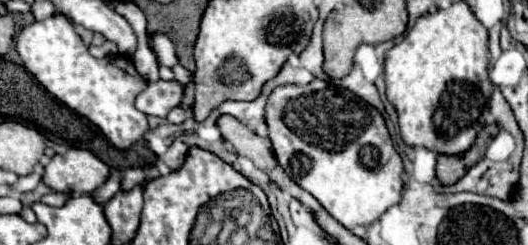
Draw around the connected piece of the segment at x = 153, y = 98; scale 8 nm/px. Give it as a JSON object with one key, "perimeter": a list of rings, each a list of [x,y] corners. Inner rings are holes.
{"perimeter":[[[157,81],[137,97],[135,105],[139,111],[155,117],[167,117],[167,113],[181,103],[183,85],[177,81]]]}

